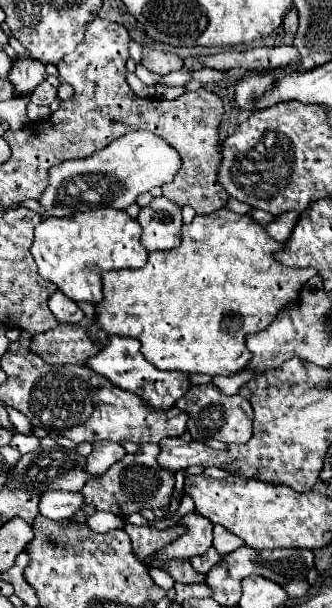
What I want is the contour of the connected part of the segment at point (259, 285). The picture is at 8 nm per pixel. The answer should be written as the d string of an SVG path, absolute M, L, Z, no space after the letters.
M218 209L210 215L196 215L192 223L182 227L182 245L170 251L152 251L148 255L148 263L142 269L116 269L116 271L108 271L104 273L104 299L100 303L96 303L96 325L106 333L106 335L120 335L120 337L134 337L142 343L142 355L146 357L146 361L150 361L154 367L158 369L166 369L166 371L182 371L182 373L206 373L210 377L214 375L234 375L238 371L244 369L244 365L250 361L250 351L246 349L244 337L250 333L258 333L262 329L266 329L278 315L278 311L292 303L298 297L300 287L316 275L314 269L294 269L294 267L282 267L278 265L272 255L276 251L282 249L282 243L270 239L268 235L264 235L264 227L254 223L248 215L238 215L232 213L228 209Z

